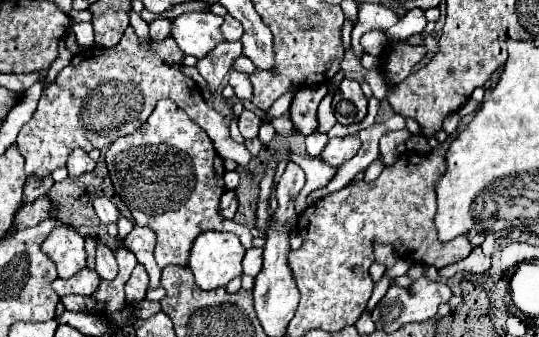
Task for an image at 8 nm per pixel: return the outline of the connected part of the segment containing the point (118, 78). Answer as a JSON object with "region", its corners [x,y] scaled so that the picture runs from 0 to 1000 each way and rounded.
{"region":[[[245,77],[208,142],[171,136],[137,160],[130,190],[115,202],[104,237],[78,273],[67,332],[33,398],[30,433],[48,475],[48,522],[85,528],[104,499],[122,493],[122,469],[134,445],[189,445],[215,409],[252,392],[267,368],[267,338],[275,344],[301,291],[327,303],[353,356],[371,368],[371,380],[378,380],[378,392],[397,415],[401,445],[419,439],[419,451],[404,451],[412,469],[430,469],[445,493],[460,493],[468,457],[453,427],[438,427],[430,415],[412,344],[378,303],[367,249],[353,231],[349,261],[345,226],[334,208],[308,196],[308,184],[334,184],[334,172],[338,148],[317,107],[293,131],[286,125],[282,136],[271,136],[256,125]]]}

